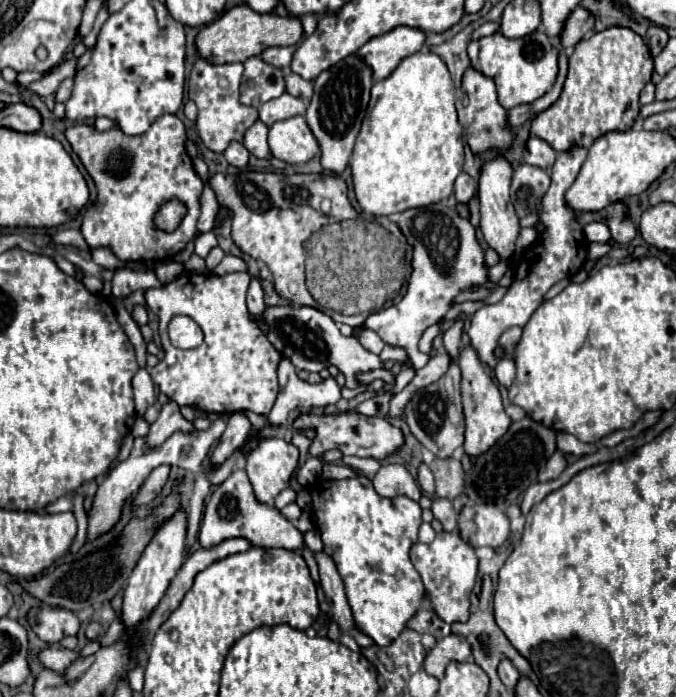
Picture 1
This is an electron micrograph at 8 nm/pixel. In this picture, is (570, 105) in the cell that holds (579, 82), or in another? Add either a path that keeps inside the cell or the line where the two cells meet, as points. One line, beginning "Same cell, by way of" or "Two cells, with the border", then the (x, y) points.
Same cell, by way of (580, 94)

